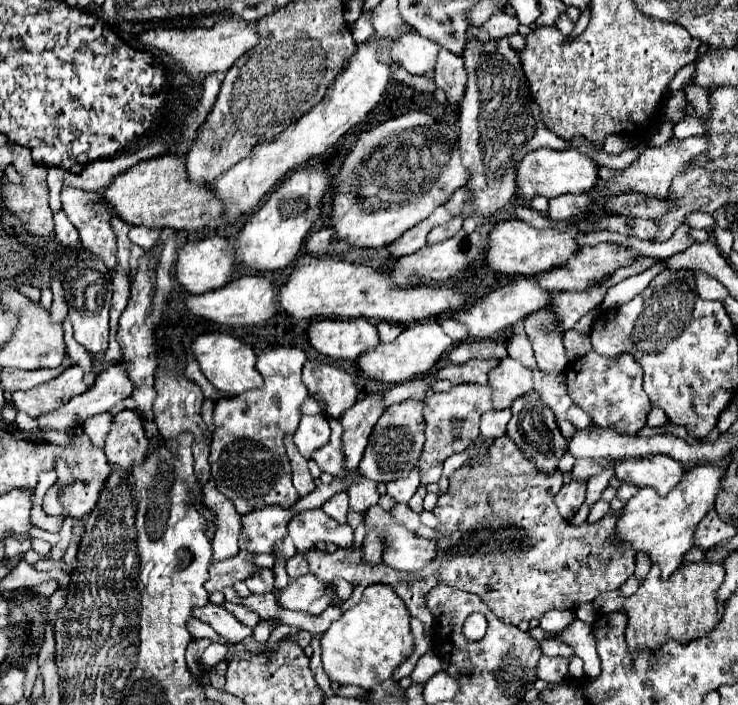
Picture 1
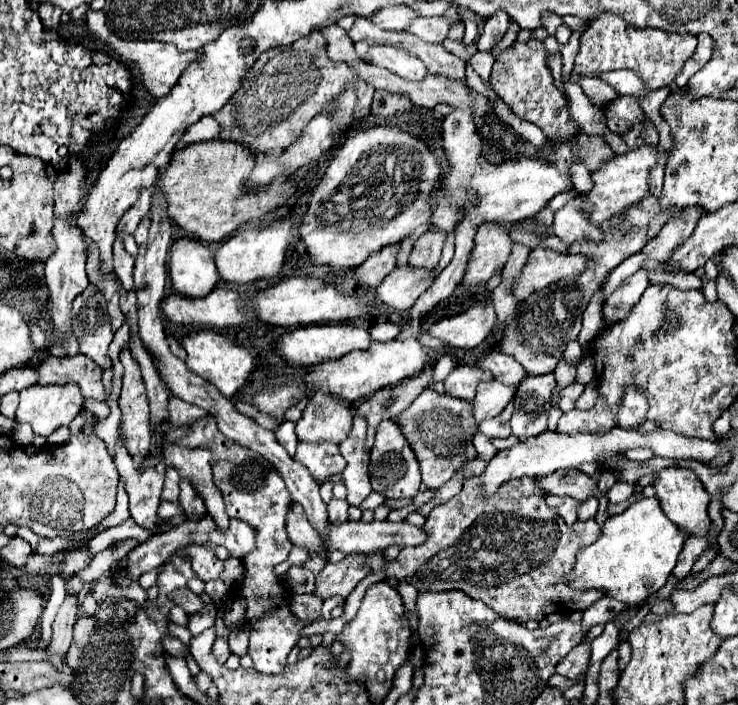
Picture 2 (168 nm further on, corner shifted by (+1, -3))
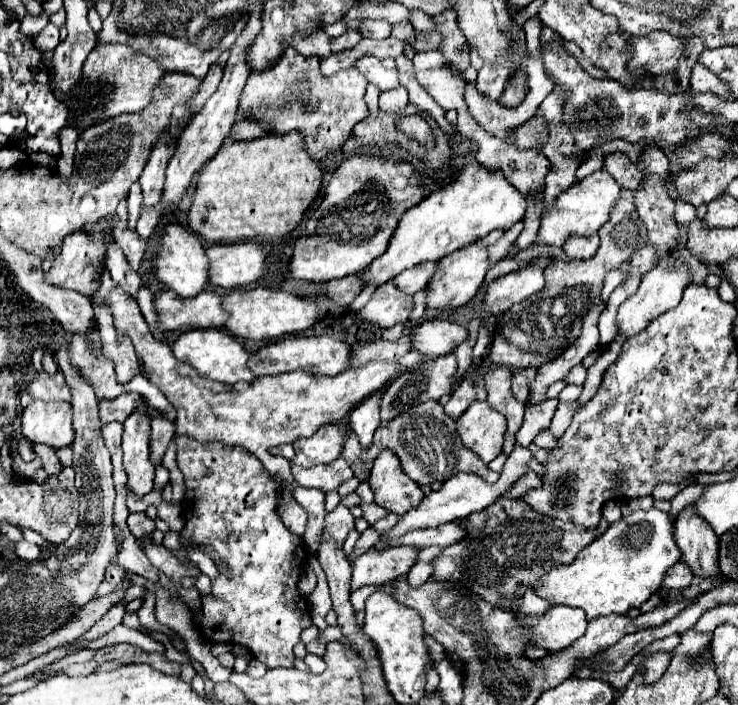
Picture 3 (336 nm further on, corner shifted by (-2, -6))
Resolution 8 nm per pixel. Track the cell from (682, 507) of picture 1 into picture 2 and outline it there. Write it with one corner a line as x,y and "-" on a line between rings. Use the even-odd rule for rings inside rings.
642,499
624,513
606,519
600,539
578,551
576,565
564,581
578,591
596,589
626,605
642,605
650,595
664,587
676,567
684,541
686,535
662,513
658,499

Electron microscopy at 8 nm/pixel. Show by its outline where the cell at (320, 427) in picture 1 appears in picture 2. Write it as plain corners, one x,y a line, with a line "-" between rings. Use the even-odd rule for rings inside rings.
300,441
294,459
302,463
316,481
326,481
328,477
338,475
346,467
344,457
334,443
316,443
316,447
312,447
312,443

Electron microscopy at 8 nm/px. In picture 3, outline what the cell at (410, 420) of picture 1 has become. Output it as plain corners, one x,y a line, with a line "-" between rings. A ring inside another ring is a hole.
383,450
375,458
369,476
369,486
375,494
375,504
399,516
419,506
419,502
423,500
419,484
403,472
401,462
399,458
395,458
393,450

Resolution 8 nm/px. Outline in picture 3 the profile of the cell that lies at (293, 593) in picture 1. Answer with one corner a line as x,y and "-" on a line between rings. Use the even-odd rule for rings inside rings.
397,546
385,550
367,550
353,562
353,576
351,576
351,592
367,584
385,584
393,582
399,576
405,576
409,568
417,560
415,548

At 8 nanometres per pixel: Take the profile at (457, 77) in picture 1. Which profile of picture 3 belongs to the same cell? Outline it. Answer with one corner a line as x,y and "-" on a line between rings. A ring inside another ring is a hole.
473,154
463,158
465,164
453,182
429,194
423,202
409,208
391,236
389,248
367,268
367,284
381,286
393,280
403,270
425,262
441,260
443,256
485,238
491,230
509,230
515,222
523,220
529,196
521,194
501,170
487,170

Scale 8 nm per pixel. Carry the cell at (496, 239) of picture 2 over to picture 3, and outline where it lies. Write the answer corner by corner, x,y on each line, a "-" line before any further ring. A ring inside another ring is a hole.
481,240
445,256
439,262
439,268
437,268
435,276
431,278
431,282
427,286
427,306
429,308
445,308
445,306
457,308
457,306
467,304
477,294
489,266
491,266
489,252
487,252
487,246

